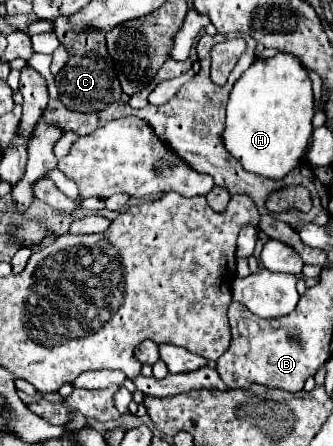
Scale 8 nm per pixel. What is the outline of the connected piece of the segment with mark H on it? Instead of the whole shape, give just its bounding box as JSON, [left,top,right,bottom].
[223,54,315,180]

